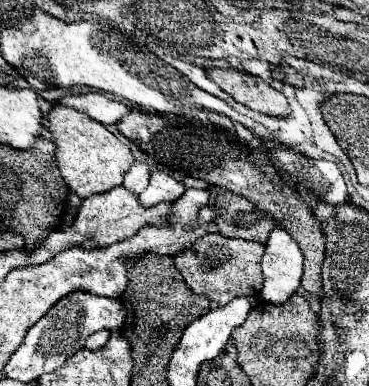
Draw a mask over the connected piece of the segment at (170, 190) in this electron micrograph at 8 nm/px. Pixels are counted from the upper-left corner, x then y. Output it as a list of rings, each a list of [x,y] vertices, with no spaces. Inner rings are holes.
[[[155,171],[149,187],[139,195],[139,201],[145,207],[153,207],[157,203],[173,203],[181,197],[181,193],[185,193],[185,185],[181,181],[175,181],[163,171]]]

